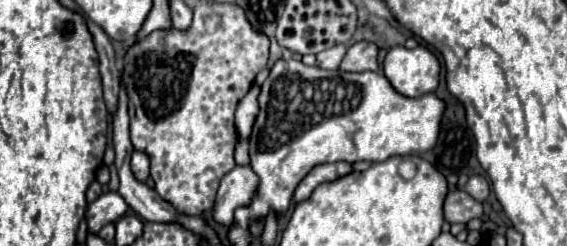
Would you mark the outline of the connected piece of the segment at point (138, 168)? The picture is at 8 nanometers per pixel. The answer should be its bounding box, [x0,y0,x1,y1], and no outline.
[131,151,149,181]

